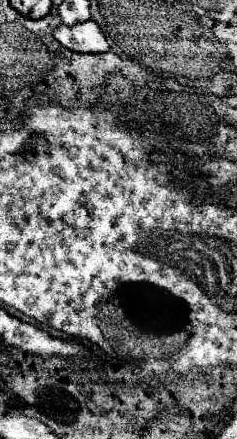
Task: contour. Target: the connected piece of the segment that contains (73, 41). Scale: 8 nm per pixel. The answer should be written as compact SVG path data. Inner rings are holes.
M89 19L85 23L77 23L73 27L61 25L55 29L53 37L63 47L77 51L77 53L105 53L105 51L109 51L109 43L93 19Z

